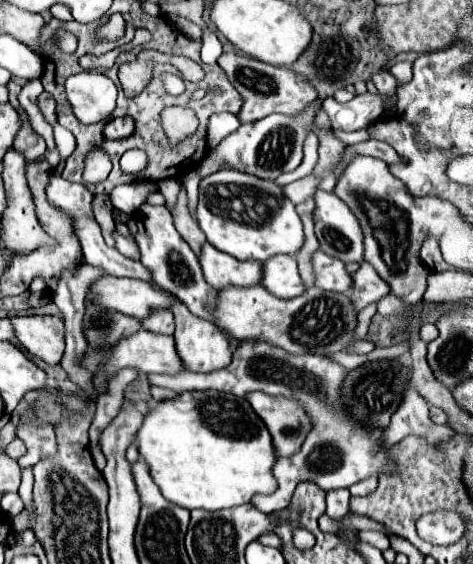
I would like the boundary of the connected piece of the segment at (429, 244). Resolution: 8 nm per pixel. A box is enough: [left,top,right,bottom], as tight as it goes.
[419,237,451,271]

